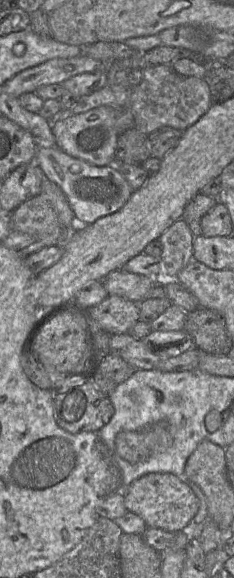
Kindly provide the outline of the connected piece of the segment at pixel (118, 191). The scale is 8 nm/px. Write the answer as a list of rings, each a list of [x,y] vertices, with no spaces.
[[[38,145],[36,160],[46,178],[57,184],[65,194],[78,220],[76,231],[120,210],[133,194],[132,188],[115,165],[101,167],[91,165],[66,154],[59,148],[45,148]]]

